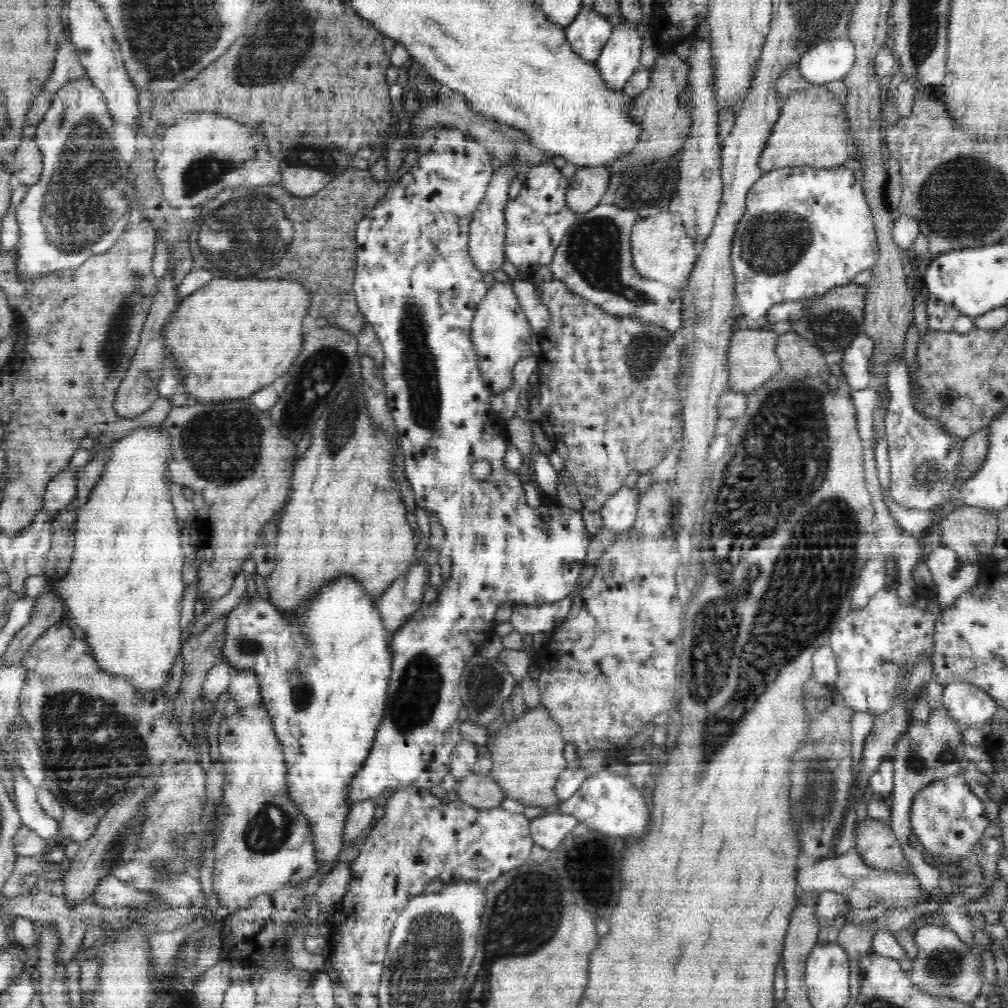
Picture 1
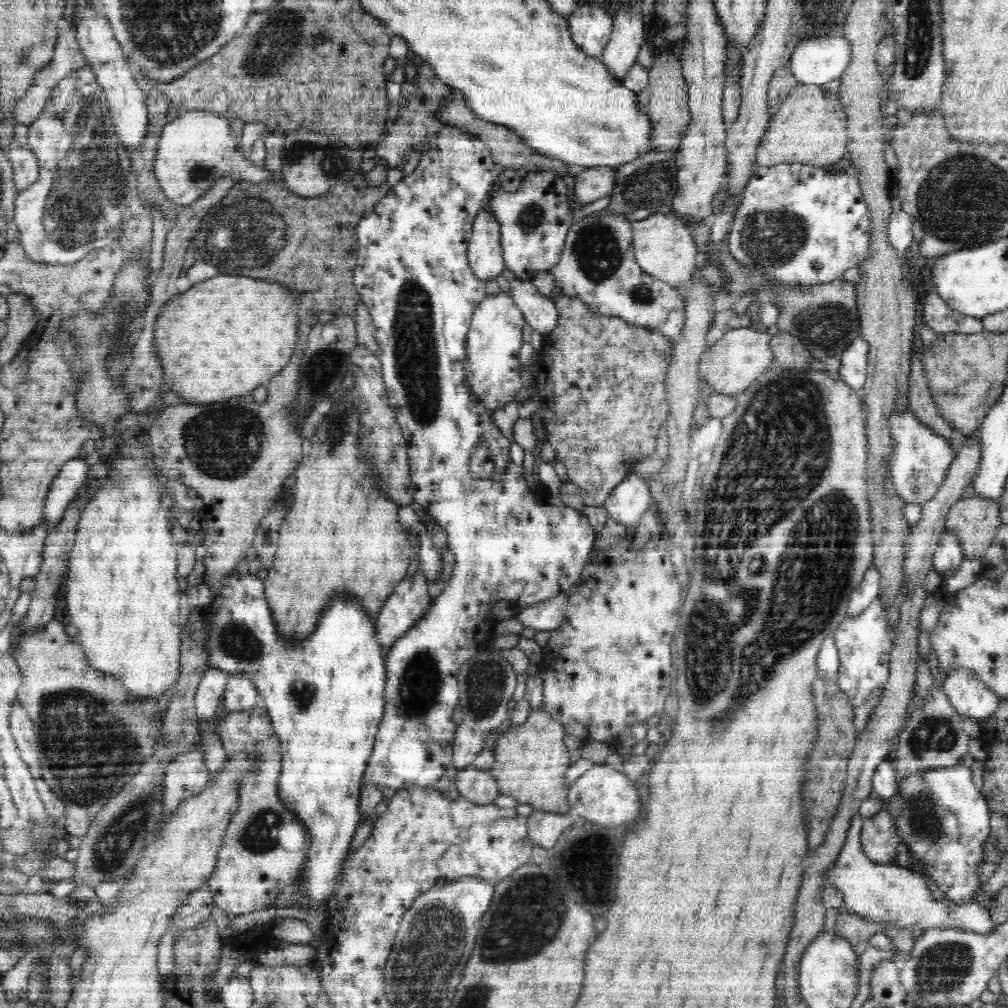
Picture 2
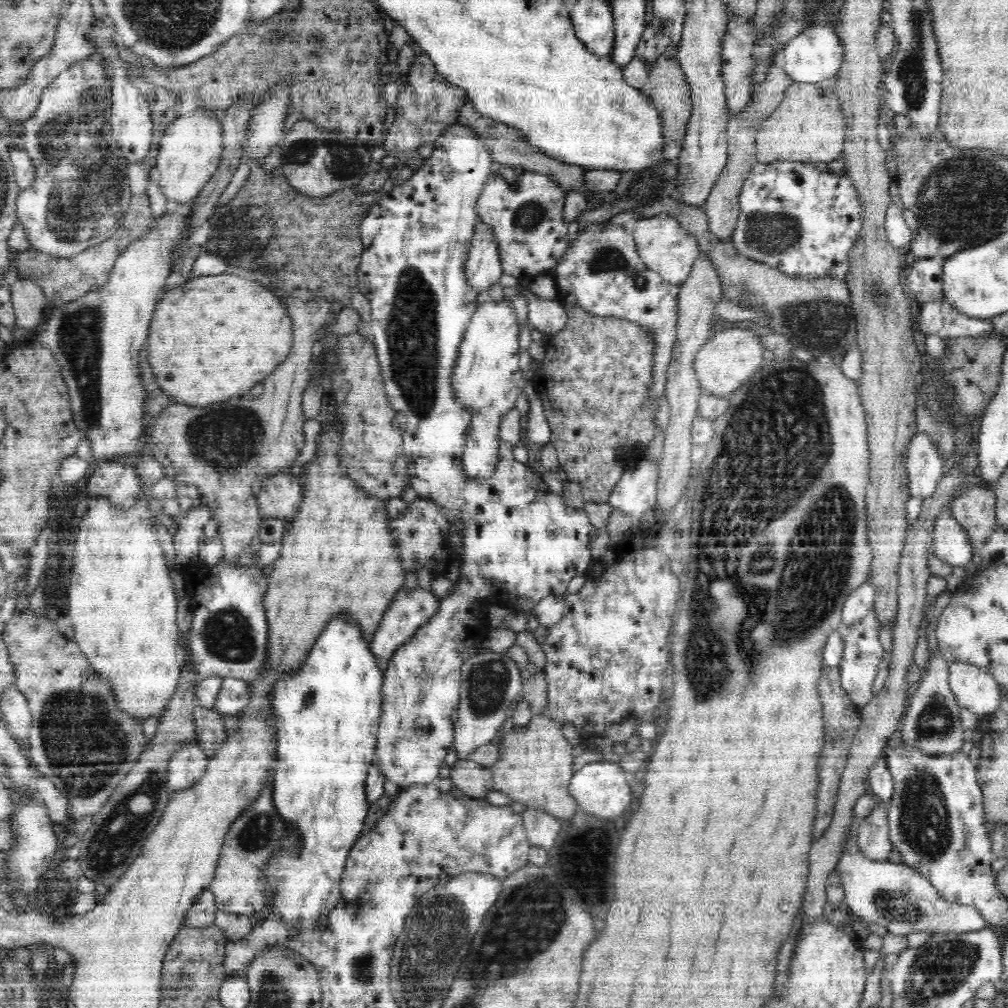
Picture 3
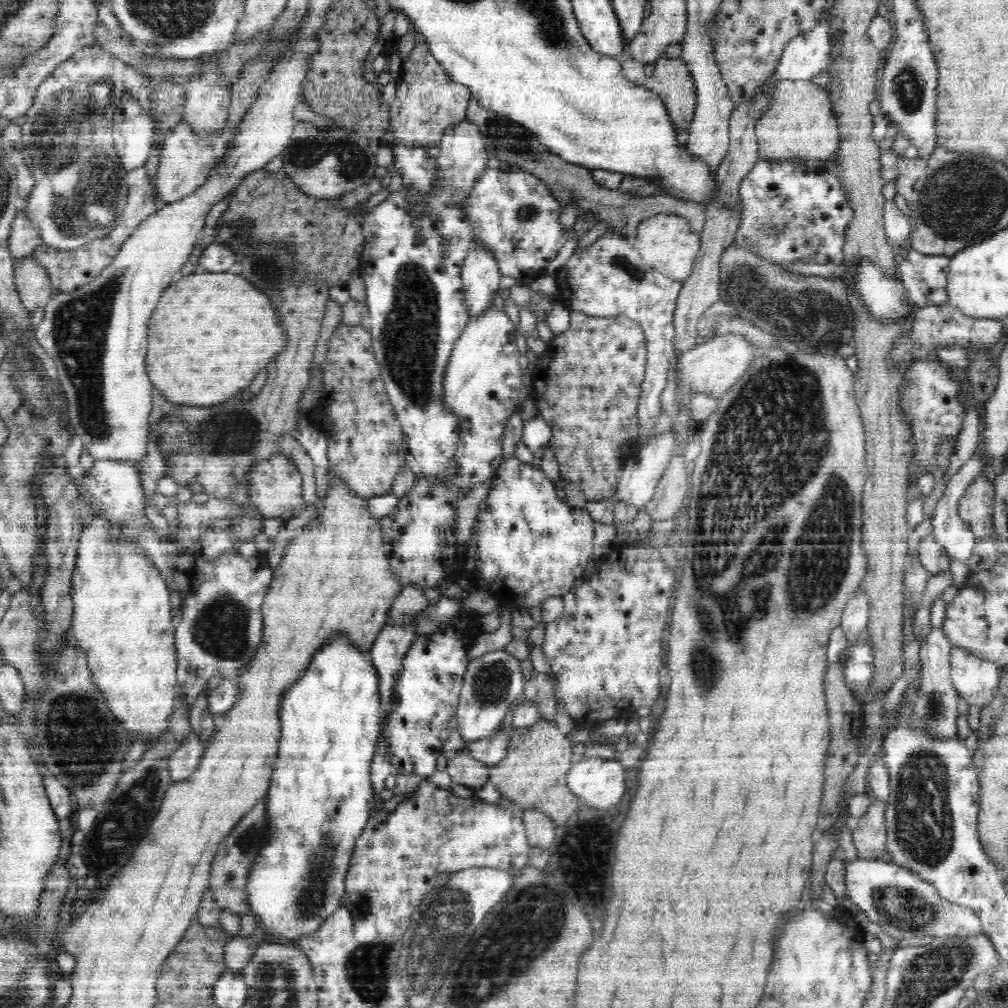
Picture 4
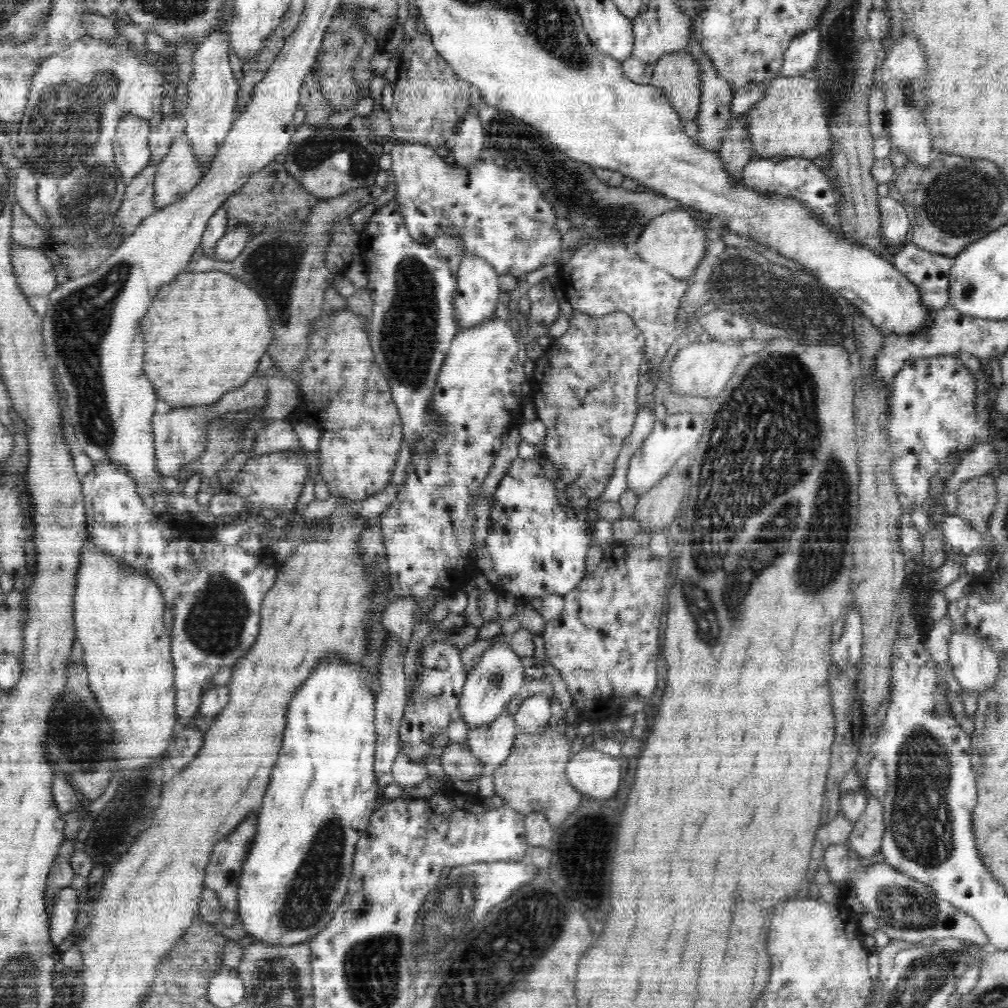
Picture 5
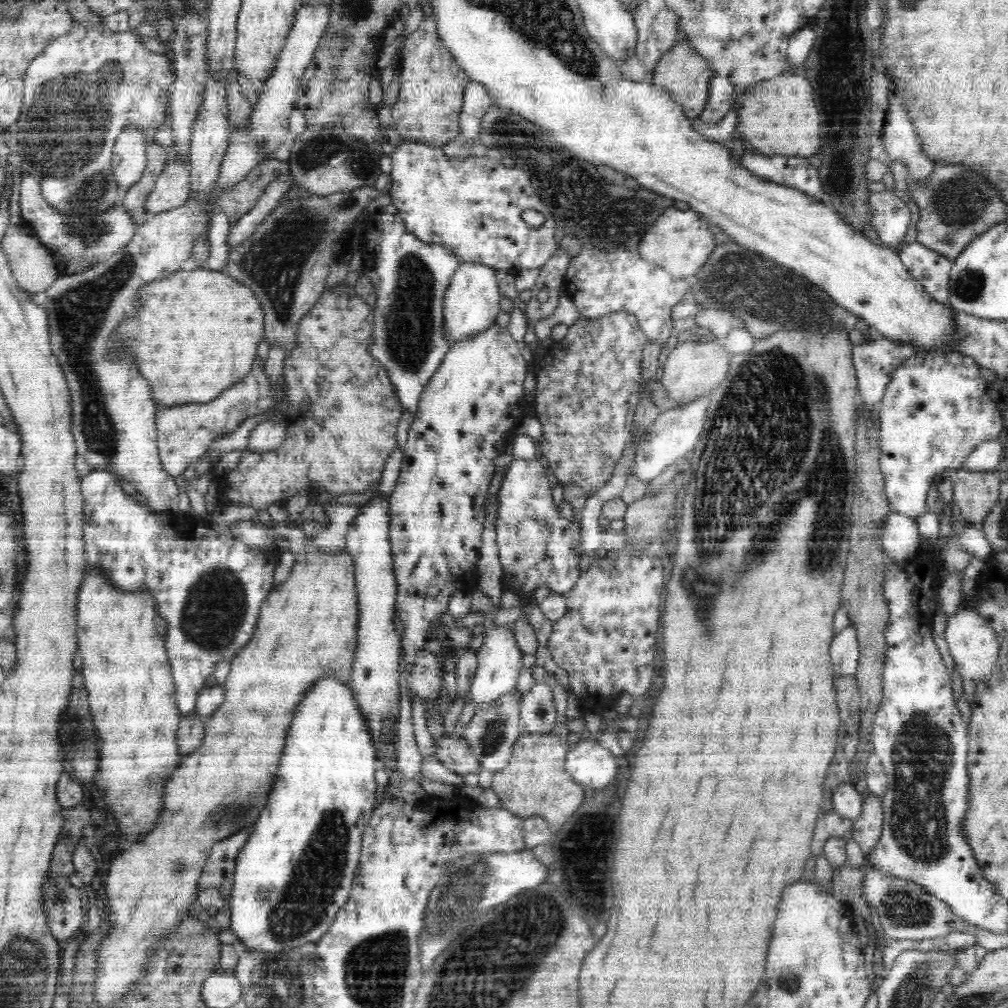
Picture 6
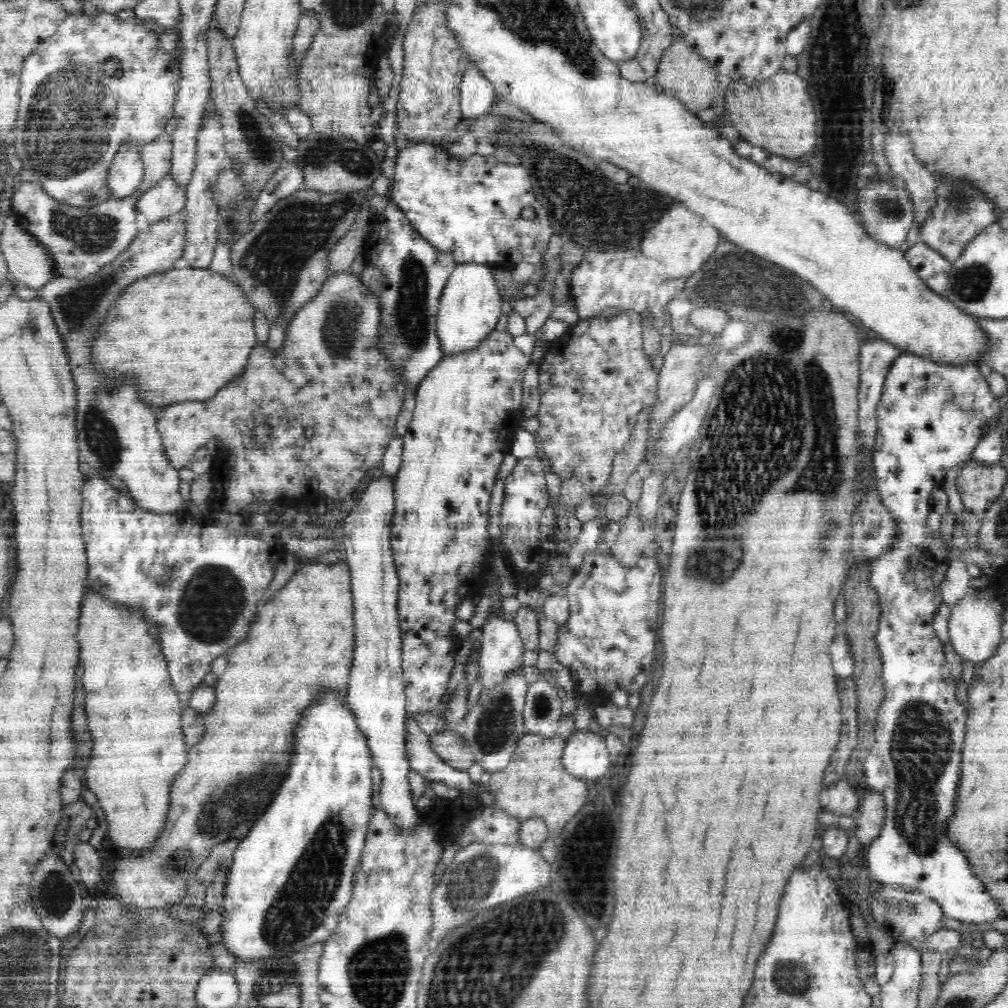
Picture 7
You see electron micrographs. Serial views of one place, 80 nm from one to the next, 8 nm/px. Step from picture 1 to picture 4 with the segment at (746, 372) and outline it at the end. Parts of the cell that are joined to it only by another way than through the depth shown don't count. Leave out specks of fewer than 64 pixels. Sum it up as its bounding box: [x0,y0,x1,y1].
[678,334,761,399]

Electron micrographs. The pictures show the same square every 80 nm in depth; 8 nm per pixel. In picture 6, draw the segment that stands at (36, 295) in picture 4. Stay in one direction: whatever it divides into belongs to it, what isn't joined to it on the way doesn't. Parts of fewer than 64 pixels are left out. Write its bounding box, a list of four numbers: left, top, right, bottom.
[2,224,60,292]

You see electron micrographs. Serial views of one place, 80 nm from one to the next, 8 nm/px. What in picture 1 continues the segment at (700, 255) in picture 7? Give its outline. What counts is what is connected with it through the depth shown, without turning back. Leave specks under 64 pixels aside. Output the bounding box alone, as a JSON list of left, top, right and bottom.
[631,210,699,290]

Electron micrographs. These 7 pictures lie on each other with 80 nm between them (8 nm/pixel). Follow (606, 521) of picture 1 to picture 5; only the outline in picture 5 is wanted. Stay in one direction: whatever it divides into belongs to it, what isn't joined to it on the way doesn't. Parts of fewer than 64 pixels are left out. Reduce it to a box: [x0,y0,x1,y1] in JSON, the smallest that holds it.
[626,412,706,497]

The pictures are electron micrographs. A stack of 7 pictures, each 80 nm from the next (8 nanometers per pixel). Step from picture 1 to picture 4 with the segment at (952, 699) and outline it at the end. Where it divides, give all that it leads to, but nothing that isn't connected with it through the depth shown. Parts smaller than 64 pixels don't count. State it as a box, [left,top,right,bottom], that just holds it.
[950,646,1000,706]

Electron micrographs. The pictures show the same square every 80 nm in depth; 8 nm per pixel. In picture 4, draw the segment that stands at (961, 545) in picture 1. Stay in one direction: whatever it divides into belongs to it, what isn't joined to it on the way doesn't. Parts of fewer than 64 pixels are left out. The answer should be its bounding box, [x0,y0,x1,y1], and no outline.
[958,475,994,540]

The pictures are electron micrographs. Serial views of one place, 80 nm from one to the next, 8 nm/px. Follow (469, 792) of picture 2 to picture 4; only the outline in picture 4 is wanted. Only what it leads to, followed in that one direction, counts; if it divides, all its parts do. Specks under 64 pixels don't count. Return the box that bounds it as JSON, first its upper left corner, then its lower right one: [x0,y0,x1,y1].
[446,748,489,791]

